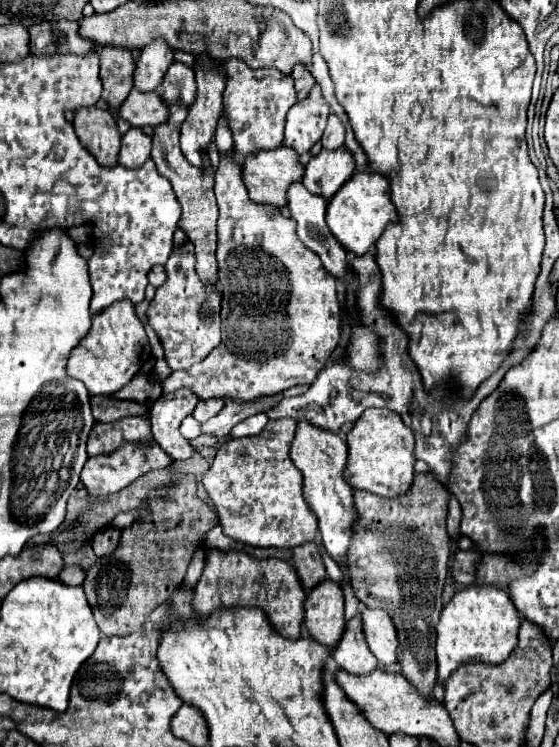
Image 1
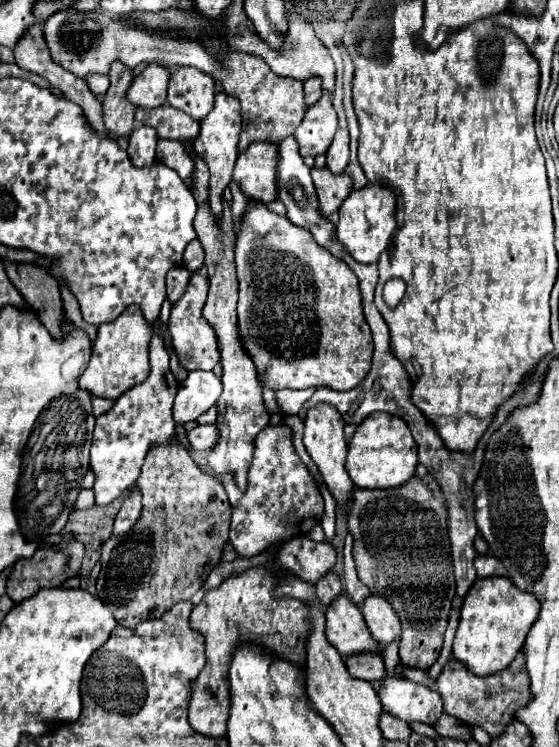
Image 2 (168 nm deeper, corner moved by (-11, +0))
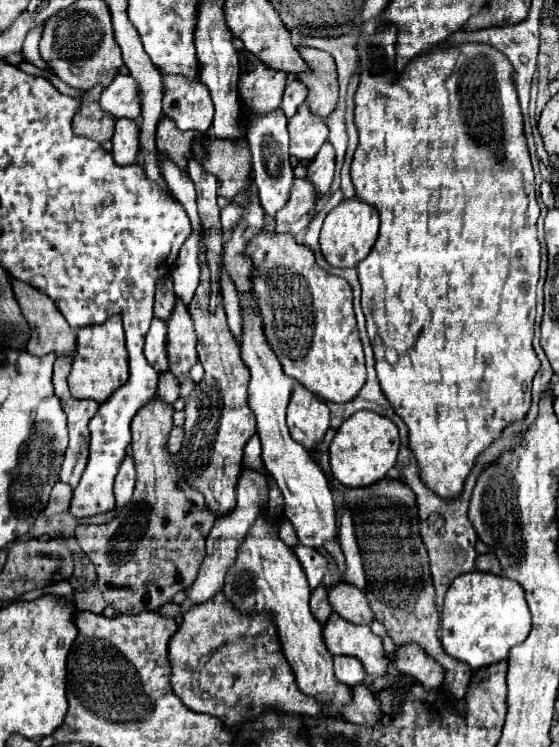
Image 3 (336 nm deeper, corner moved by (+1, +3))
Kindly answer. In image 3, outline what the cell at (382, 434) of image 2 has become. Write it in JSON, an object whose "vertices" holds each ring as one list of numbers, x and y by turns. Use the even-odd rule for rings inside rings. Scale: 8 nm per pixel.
{"vertices":[[362,410,360,414,352,414,352,418,348,418,348,422,344,422,338,428,336,438,330,444,332,476,350,488,370,486,372,482,382,480,388,474,388,470,396,464,398,450,400,436,396,424,390,418,384,418,382,414]]}

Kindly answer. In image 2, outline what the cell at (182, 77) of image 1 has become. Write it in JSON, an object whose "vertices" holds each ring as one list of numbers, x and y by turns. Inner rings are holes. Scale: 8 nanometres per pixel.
{"vertices":[[178,67,170,75,168,103,188,113,194,121,202,121,214,109,214,95,216,81,200,69]]}

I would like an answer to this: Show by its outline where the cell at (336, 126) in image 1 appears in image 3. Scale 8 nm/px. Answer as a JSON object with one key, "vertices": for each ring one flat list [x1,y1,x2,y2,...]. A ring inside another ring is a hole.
{"vertices":[[326,142,320,148,320,154,308,164,308,180,316,186,318,196,324,196,330,190,334,178,334,148,330,142]]}

